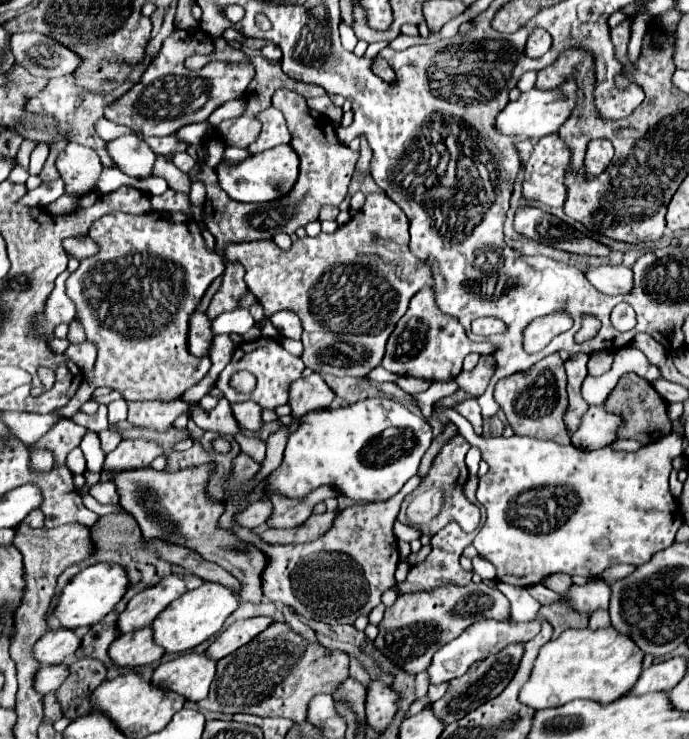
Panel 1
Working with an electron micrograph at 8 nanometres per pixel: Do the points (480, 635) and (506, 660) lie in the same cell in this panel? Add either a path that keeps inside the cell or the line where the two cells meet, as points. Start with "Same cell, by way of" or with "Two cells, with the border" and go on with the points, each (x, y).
Two cells, with the border (454, 679), (466, 674), (476, 662), (486, 659), (488, 656), (498, 654), (498, 652), (507, 648), (510, 644), (522, 643), (524, 645)

